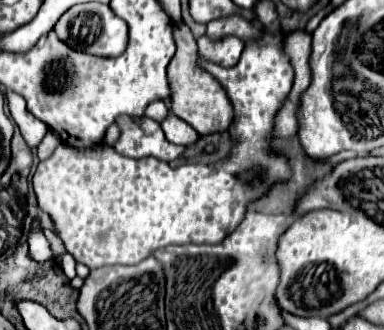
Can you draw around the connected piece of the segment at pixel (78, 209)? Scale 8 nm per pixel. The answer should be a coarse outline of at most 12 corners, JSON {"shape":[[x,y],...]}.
{"shape":[[282,33],[234,67],[198,57],[234,107],[218,163],[172,169],[60,143],[32,185],[90,269],[216,245],[292,177],[274,117]]}

